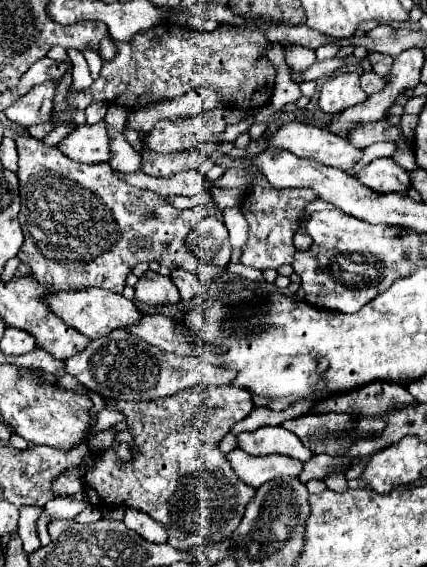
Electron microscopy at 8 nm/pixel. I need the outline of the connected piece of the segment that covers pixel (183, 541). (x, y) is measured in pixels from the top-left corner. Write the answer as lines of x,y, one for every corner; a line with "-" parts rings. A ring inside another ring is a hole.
197,385
193,389
185,389
177,395
155,399
155,401
113,401
109,409
123,411
127,415
125,423
141,447
139,455
133,455
133,461
121,461
113,449
103,453
97,463
85,473
85,495
87,501
95,509
103,509
109,505
123,505
129,509
137,509
147,513
151,519
159,521
167,533
169,541
175,549
191,549
205,547
207,543
219,543
233,535
239,521
243,519
245,505
253,499
255,489
245,485
229,467
225,455
219,451
219,441
229,433
229,429
245,419
253,411
253,399
249,391
243,391
235,385
219,385
219,387
203,387

